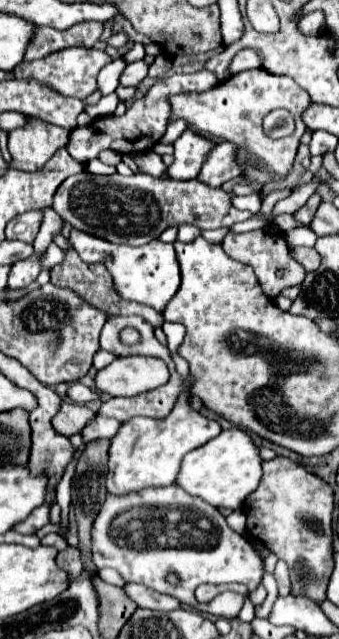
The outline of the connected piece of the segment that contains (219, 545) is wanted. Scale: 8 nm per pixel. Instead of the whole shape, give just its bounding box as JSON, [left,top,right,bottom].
[92,485,262,619]

